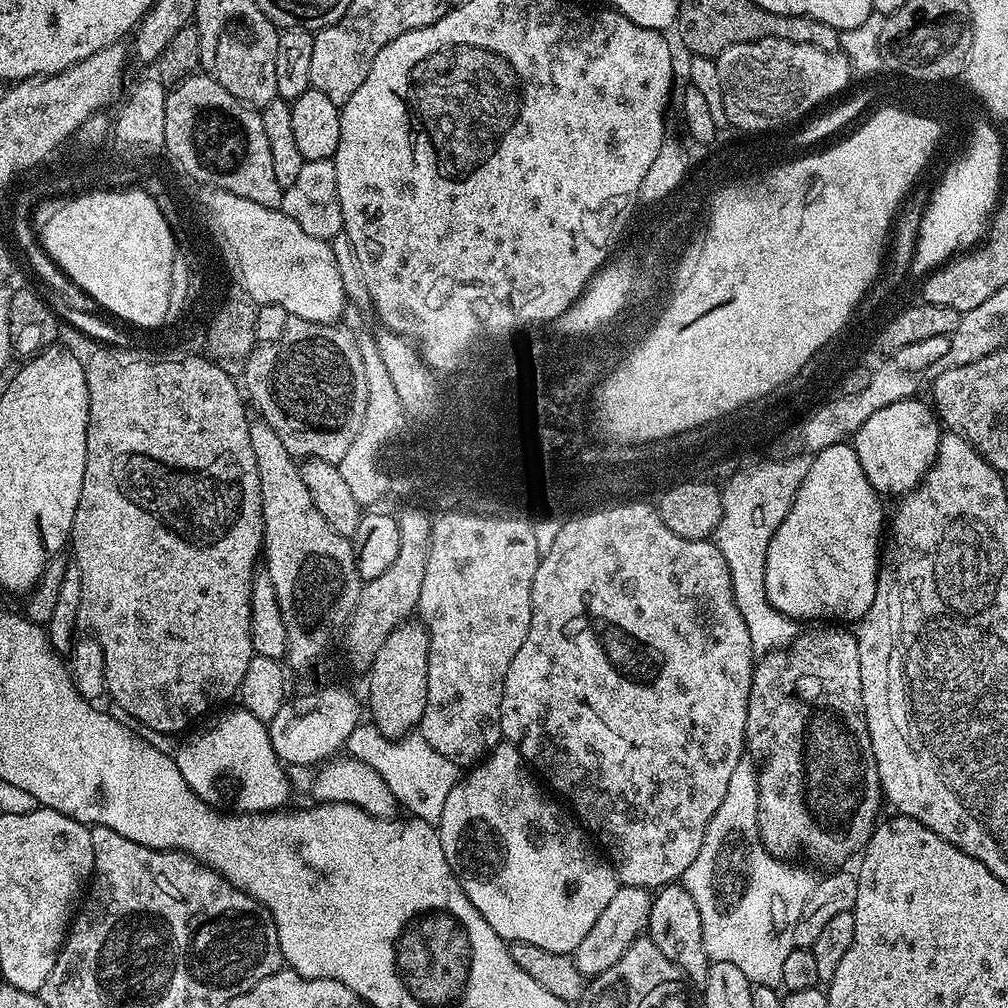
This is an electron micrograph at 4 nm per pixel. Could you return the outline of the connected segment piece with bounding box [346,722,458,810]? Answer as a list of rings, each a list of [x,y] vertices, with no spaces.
[[[371,722],[360,723],[354,734],[350,734],[346,752],[351,759],[366,762],[371,768],[378,770],[386,786],[390,786],[397,805],[404,810],[408,809],[408,800],[424,800],[424,796],[428,796],[428,784],[420,780],[420,776],[424,776],[424,768],[432,772],[432,768],[440,764],[440,772],[444,772],[444,764],[448,764],[448,780],[458,779],[458,766],[450,762],[450,758],[442,758],[442,754],[438,754],[438,750],[434,750],[434,746],[430,746],[430,742],[426,742],[423,736],[409,734],[400,740],[387,740]]]

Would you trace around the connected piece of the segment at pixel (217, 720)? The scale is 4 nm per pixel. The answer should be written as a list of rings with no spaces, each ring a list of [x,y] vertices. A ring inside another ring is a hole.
[[[243,706],[235,707],[229,712],[217,711],[208,718],[213,720],[205,719],[193,736],[183,737],[184,744],[182,740],[174,753],[178,770],[182,778],[186,778],[186,786],[190,786],[190,790],[194,790],[194,794],[198,794],[198,798],[202,798],[209,806],[223,805],[225,809],[235,809],[236,812],[274,812],[283,809],[288,800],[288,776],[284,773],[285,765],[272,749],[268,725],[254,718],[254,714],[250,714]]]

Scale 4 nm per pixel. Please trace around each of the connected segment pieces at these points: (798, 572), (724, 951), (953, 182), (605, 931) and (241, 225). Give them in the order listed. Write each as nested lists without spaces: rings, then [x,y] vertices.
[[[851,443],[826,446],[815,453],[811,461],[792,508],[786,518],[782,518],[782,526],[778,526],[766,550],[766,598],[774,610],[797,622],[859,622],[870,610],[870,602],[874,602],[876,576],[880,572],[880,531],[886,528],[884,504],[880,501],[883,499],[870,478],[866,478],[866,470],[862,470],[862,462],[858,462]]]
[[[741,760],[730,774],[726,798],[714,810],[706,838],[702,838],[702,850],[685,870],[682,883],[702,916],[702,942],[709,961],[730,962],[751,984],[776,988],[786,954],[794,947],[792,927],[806,906],[806,898],[815,890],[818,876],[795,868],[788,864],[792,862],[772,856],[764,848],[758,830],[758,768],[750,760]]]
[[[993,121],[989,124],[982,124],[982,122],[976,124],[976,132],[974,132],[974,138],[972,138],[972,150],[962,152],[958,156],[959,159],[947,168],[938,186],[936,188],[934,186],[929,195],[929,202],[918,232],[921,234],[922,244],[924,244],[924,264],[920,264],[920,268],[926,274],[932,271],[930,264],[938,268],[940,265],[947,263],[958,253],[977,245],[987,231],[991,215],[999,203],[999,195],[1002,191],[1000,178],[1002,176],[1002,154],[1004,150],[996,128]]]
[[[617,887],[614,898],[610,898],[609,904],[606,905],[606,910],[602,910],[602,914],[598,914],[598,922],[594,922],[594,926],[590,926],[586,938],[582,938],[582,942],[578,942],[574,959],[581,976],[591,978],[610,970],[610,966],[614,966],[614,962],[618,962],[618,958],[622,958],[622,954],[626,954],[630,945],[645,935],[652,898],[653,893],[647,888]]]
[[[215,189],[212,195],[207,195],[207,204],[208,208],[212,208],[212,216],[216,216],[216,224],[220,224],[220,232],[224,232],[224,244],[228,244],[228,256],[232,256],[232,264],[236,264],[236,272],[240,272],[240,280],[244,280],[244,284],[248,284],[248,292],[252,292],[252,296],[256,296],[252,302],[253,305],[282,306],[288,311],[289,317],[319,324],[334,324],[341,319],[339,316],[343,314],[344,308],[346,309],[346,297],[342,290],[342,274],[338,274],[338,262],[334,262],[332,245],[329,241],[310,238],[310,234],[306,234],[306,230],[302,230],[302,226],[298,226],[298,222],[294,222],[294,218],[290,218],[279,208],[258,206],[258,202],[250,202],[250,198],[238,198],[229,192]]]

